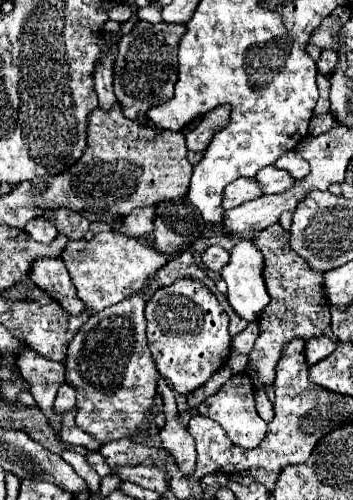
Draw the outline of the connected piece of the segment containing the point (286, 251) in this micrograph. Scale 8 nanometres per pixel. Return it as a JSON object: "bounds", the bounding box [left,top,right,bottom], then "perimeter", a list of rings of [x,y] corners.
{"bounds":[248,224,330,384],"perimeter":[[[272,224],[270,228],[258,232],[252,242],[264,256],[264,282],[266,290],[270,294],[270,304],[262,310],[258,316],[258,328],[260,334],[256,338],[256,344],[252,352],[248,354],[250,366],[258,372],[262,384],[274,382],[274,368],[280,360],[280,352],[292,338],[312,338],[324,334],[324,330],[330,326],[330,312],[328,312],[328,300],[322,288],[324,272],[314,272],[302,256],[298,256],[290,244],[288,234],[282,230],[280,224]]]}

